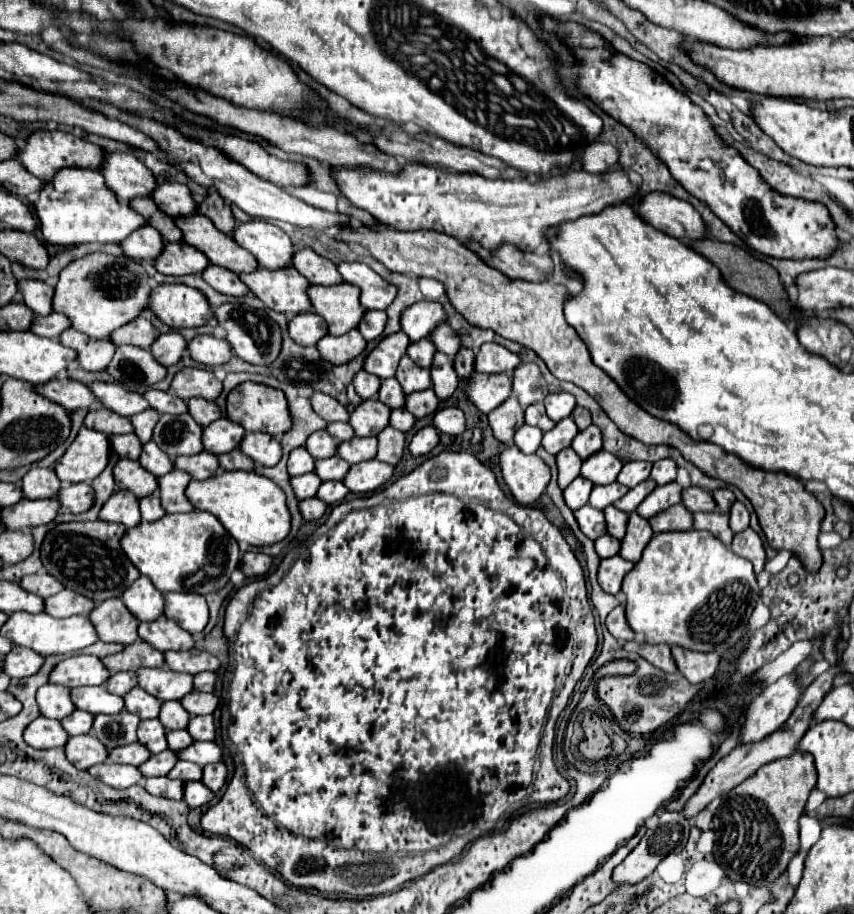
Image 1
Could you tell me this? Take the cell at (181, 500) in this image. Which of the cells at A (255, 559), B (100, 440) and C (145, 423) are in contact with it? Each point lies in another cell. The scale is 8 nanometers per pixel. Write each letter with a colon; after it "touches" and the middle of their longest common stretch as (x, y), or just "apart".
A: apart
B: apart
C: apart

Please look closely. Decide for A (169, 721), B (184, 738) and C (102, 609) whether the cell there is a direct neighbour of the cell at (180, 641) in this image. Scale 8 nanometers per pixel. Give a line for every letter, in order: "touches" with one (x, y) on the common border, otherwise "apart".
A: apart
B: apart
C: touches (137, 631)

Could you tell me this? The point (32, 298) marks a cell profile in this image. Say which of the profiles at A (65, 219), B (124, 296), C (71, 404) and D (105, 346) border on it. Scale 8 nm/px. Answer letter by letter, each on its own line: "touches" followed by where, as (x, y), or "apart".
A: apart
B: touches (52, 299)
C: apart
D: apart

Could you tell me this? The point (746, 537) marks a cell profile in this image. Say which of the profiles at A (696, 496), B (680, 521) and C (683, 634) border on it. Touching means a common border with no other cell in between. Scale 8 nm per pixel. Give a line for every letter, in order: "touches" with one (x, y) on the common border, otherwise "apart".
A: apart
B: apart
C: touches (743, 558)

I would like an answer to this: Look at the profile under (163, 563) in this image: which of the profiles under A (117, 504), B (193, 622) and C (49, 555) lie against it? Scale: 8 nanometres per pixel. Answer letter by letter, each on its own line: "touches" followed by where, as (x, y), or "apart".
A: touches (135, 526)
B: touches (186, 592)
C: touches (127, 556)

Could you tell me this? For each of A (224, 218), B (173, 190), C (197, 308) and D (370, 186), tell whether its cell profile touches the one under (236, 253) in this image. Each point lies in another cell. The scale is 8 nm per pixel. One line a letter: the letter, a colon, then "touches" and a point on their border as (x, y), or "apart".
A: touches (214, 225)
B: touches (185, 215)
C: apart
D: apart

